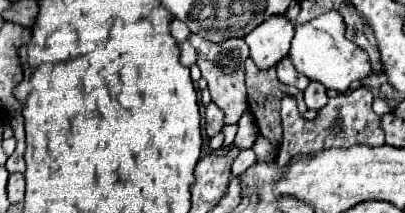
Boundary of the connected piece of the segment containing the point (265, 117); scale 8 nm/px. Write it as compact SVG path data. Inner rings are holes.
M246 61L246 87L250 111L260 127L260 135L266 137L274 147L282 141L282 123L280 123L280 99L290 95L296 99L301 113L307 111L302 93L294 87L282 85L276 77L276 71L262 71L254 61Z

